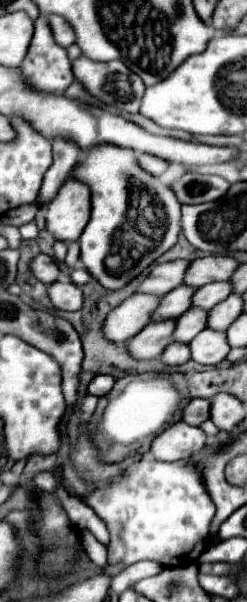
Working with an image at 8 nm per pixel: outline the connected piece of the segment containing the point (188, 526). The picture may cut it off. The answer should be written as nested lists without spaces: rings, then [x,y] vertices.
[[[143,459],[133,473],[125,473],[105,489],[95,489],[81,499],[105,521],[111,533],[107,547],[109,565],[133,565],[151,559],[163,567],[189,567],[209,547],[209,525],[215,515],[215,505],[189,459],[175,463]]]

